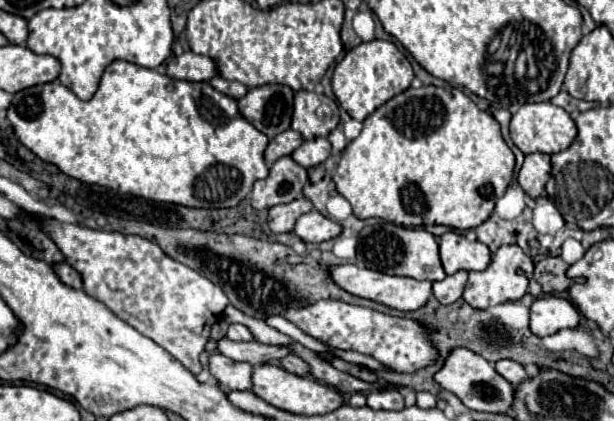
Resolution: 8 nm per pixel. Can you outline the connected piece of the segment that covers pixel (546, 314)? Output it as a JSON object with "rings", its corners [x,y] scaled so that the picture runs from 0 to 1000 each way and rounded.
{"rings":[[[888,701],[871,710],[865,724],[865,786],[875,800],[891,800],[914,781],[940,772],[943,772],[943,743],[923,710]]]}

